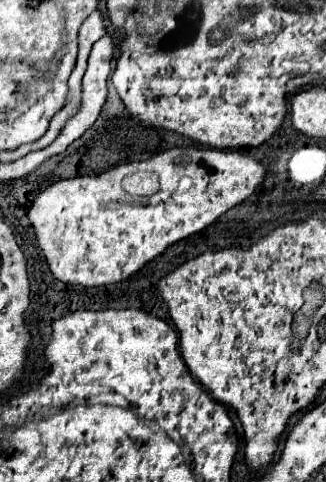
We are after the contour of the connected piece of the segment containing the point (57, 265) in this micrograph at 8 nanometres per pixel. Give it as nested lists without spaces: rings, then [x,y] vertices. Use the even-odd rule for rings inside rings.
[[[174,147],[154,155],[148,161],[116,165],[98,177],[64,179],[44,189],[32,203],[28,219],[36,231],[36,243],[42,249],[50,273],[70,285],[82,287],[107,286],[134,275],[148,261],[158,257],[172,243],[186,239],[204,227],[212,225],[228,209],[242,203],[264,181],[266,169],[252,155],[218,149],[198,147]],[[134,171],[156,171],[160,175],[160,191],[152,197],[128,195],[122,187],[122,179]]]

